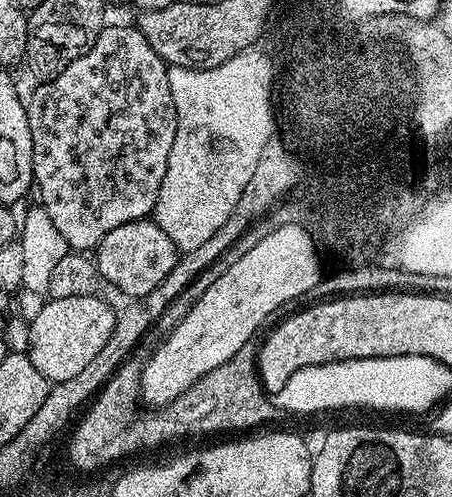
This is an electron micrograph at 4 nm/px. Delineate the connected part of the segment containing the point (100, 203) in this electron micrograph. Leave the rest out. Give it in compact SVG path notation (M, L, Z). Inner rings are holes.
M111 25L104 26L103 30L100 31L99 35L93 41L91 48L85 52L81 57L77 57L71 62L65 69L61 69L61 73L57 73L57 77L40 82L39 87L31 95L31 100L28 98L26 100L25 106L27 108L27 120L29 121L29 133L33 137L33 173L35 178L33 180L34 186L39 187L39 199L38 202L43 207L45 213L49 215L49 220L53 221L53 225L57 227L61 236L67 242L68 248L74 249L79 253L87 253L92 249L99 246L101 237L105 237L105 233L109 233L109 229L117 229L117 225L125 225L129 221L134 219L145 219L148 218L155 210L155 202L157 201L157 193L161 189L161 181L165 177L165 169L167 168L167 162L169 161L169 153L173 149L173 141L175 140L175 134L177 133L177 109L173 105L173 93L169 89L169 73L167 72L168 63L163 60L160 55L153 51L153 45L149 45L149 41L145 41L143 34L139 32L138 26L131 25L131 27L111 27Z

